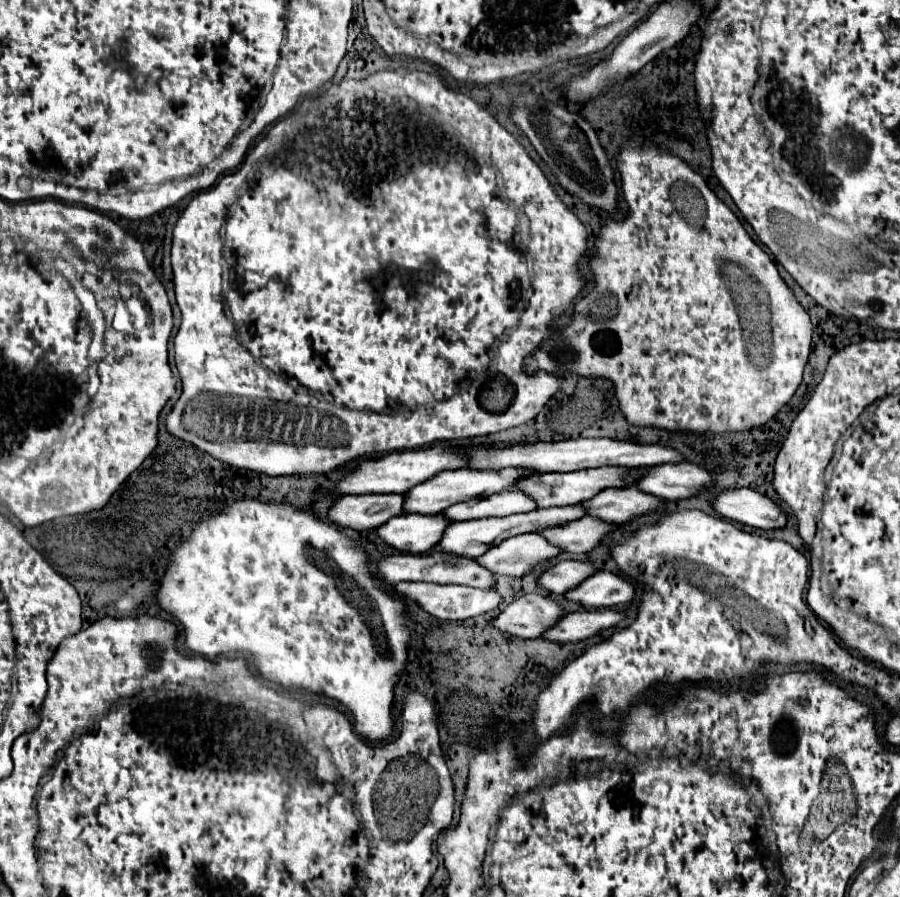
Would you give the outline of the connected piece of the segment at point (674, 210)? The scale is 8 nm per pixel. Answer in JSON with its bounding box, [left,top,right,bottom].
[530,148,812,432]

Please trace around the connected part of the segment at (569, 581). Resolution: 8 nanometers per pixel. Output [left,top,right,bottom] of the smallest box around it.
[538,560,598,594]

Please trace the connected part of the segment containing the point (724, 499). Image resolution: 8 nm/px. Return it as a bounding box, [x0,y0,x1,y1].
[714,488,788,530]

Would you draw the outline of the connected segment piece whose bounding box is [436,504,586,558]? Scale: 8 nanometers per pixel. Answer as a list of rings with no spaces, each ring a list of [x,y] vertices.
[[[572,504],[572,506],[562,506],[562,508],[540,508],[540,510],[534,510],[534,512],[512,514],[512,516],[504,516],[504,518],[480,518],[480,520],[454,522],[444,532],[444,538],[436,546],[436,550],[444,550],[444,552],[458,554],[458,556],[468,556],[468,558],[474,558],[474,556],[478,558],[478,556],[482,556],[482,552],[488,552],[490,548],[498,546],[506,538],[512,538],[512,536],[518,536],[518,534],[540,532],[542,528],[562,526],[562,524],[578,520],[584,514],[586,514],[586,510],[582,510],[582,504]]]

